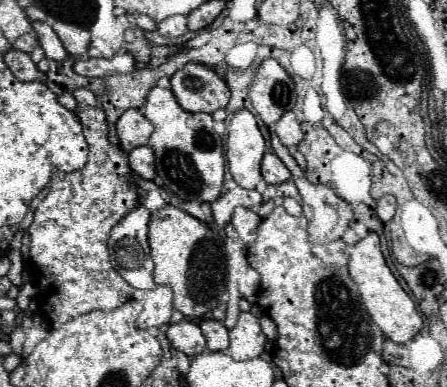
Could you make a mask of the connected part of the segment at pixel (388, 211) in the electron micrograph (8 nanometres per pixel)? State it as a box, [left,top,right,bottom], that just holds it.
[375,194,395,222]

